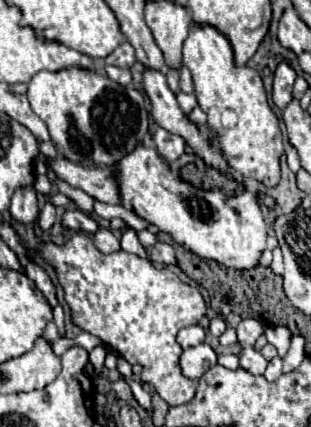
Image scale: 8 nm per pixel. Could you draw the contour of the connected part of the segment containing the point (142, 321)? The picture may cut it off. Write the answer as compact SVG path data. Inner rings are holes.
M75 232L63 246L41 242L37 252L55 268L75 326L99 336L105 344L121 352L129 364L141 364L141 382L155 386L157 394L169 406L193 400L197 382L181 374L179 356L183 350L175 336L181 328L199 324L207 312L197 288L183 284L173 270L155 268L149 260L135 254L119 250L105 256L95 248L93 238L83 232Z

